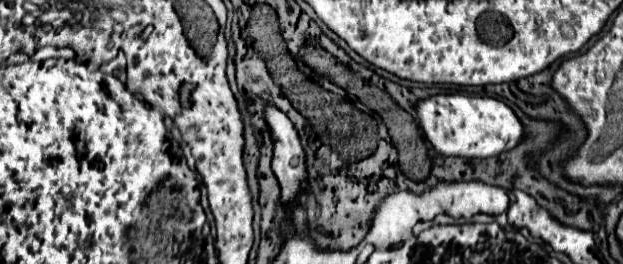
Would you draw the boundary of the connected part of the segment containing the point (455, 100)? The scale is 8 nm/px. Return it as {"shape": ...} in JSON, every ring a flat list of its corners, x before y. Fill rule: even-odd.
{"shape":[[463,93,435,94,429,100,415,102,413,110,423,136,443,156,493,158,513,150,527,138,521,120,505,102,495,97,469,96]]}

